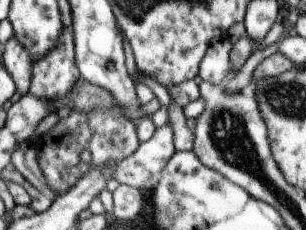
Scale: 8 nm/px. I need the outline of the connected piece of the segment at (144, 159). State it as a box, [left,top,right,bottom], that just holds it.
[111,122,173,189]

